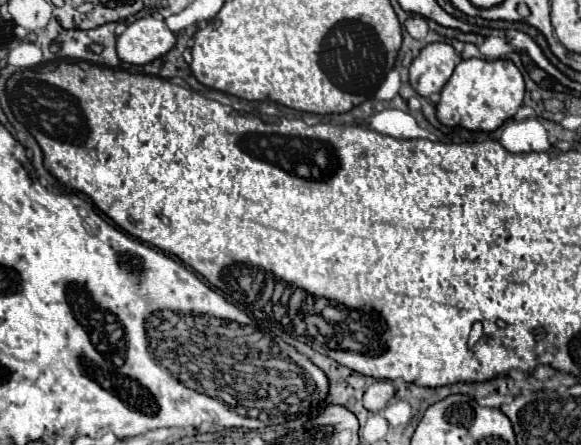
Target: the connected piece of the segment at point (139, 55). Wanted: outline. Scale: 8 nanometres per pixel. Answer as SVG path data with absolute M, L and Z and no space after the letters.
M143 16L127 26L117 38L117 56L129 64L147 64L167 54L175 46L175 36L163 20Z

